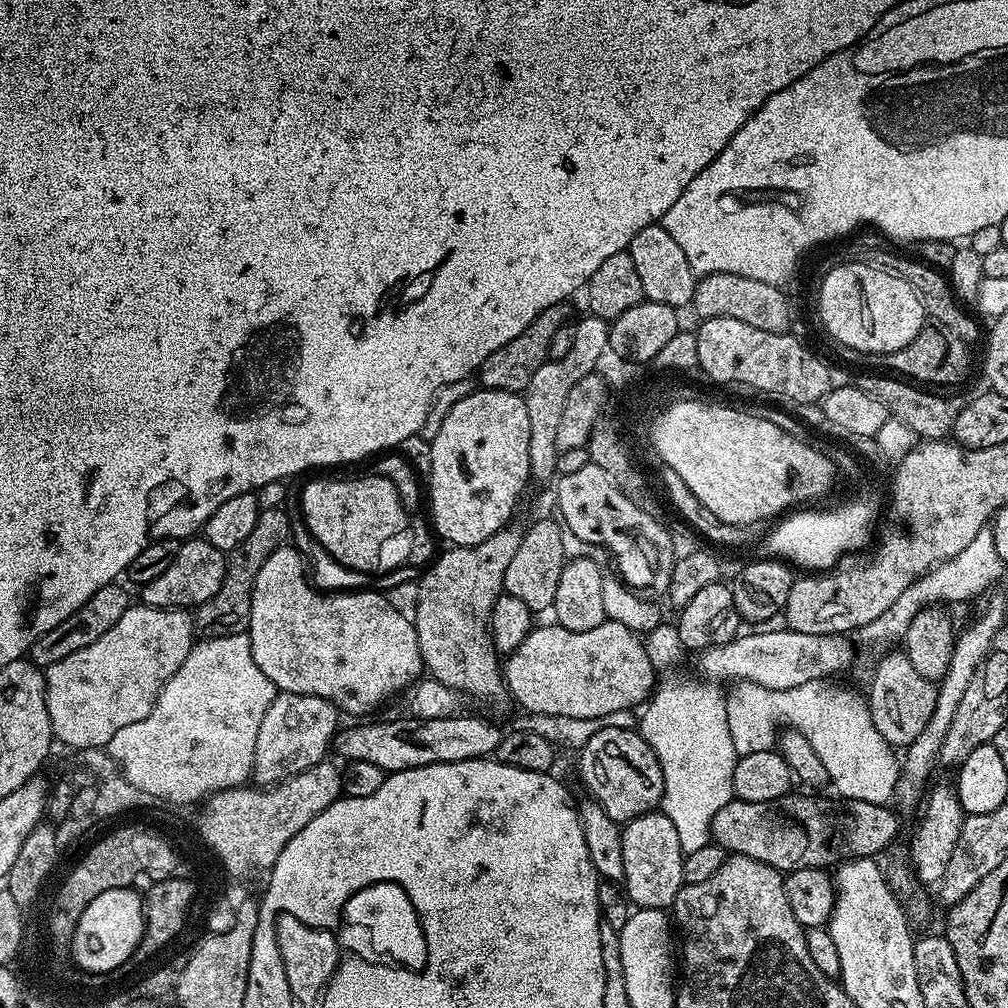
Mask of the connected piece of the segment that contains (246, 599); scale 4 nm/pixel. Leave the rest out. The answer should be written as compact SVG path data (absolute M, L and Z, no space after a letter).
M261 507L258 522L254 522L254 531L243 540L232 552L227 553L228 565L226 578L222 578L222 586L218 586L218 594L201 604L194 612L194 628L201 637L229 636L248 631L254 582L258 578L258 570L262 570L266 558L274 554L274 550L285 547L289 543L289 520L283 507Z

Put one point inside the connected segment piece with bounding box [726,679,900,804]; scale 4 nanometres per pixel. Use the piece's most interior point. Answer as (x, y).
(861, 765)

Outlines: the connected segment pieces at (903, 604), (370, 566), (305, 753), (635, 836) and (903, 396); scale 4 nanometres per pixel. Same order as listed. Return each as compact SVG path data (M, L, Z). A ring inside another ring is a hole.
M985 530L974 534L964 550L958 550L954 558L943 560L928 575L918 578L894 601L894 606L886 610L879 618L874 618L866 626L858 629L858 637L864 644L880 644L886 640L899 641L906 634L911 620L928 605L939 605L944 600L972 600L980 595L994 580L1006 572L1006 566L994 550L994 538L991 531Z
M369 474L357 480L312 480L303 485L300 510L310 534L344 567L372 574L378 566L378 550L386 538L406 525L406 513L394 490L394 482Z
M279 691L258 726L252 762L253 781L260 786L271 786L287 776L300 774L310 766L323 763L324 754L327 748L329 751L340 726L338 718L338 707L328 699Z
M653 810L623 825L622 866L624 878L623 891L636 908L671 909L676 901L678 890L684 887L685 853L680 849L678 830L674 830L674 822L666 818L663 811Z
M838 366L831 367L830 380L832 388L841 388L846 385L855 385L856 388L864 390L868 394L874 394L889 410L889 415L896 420L905 422L912 430L913 435L921 439L939 440L945 439L955 427L958 414L961 413L966 403L965 397L954 396L946 398L934 394L932 390L924 389L911 381L887 374L858 374L848 372Z

